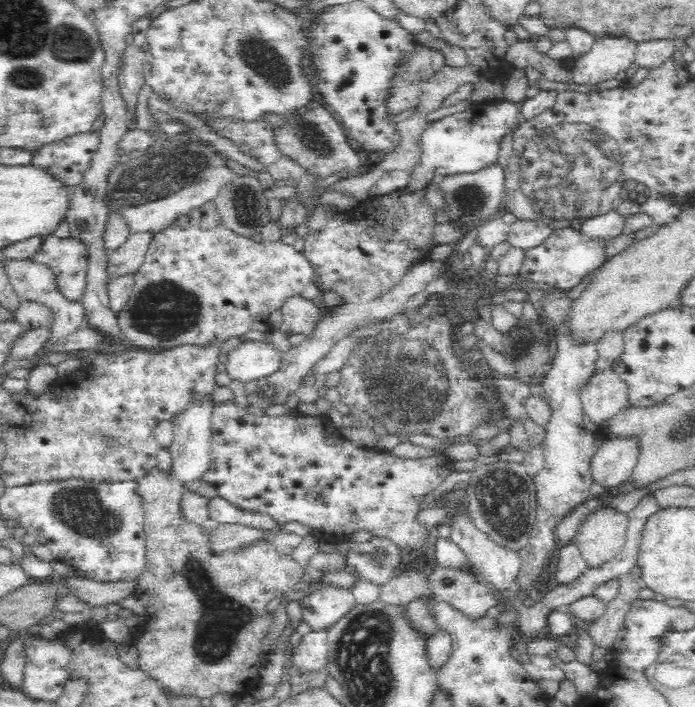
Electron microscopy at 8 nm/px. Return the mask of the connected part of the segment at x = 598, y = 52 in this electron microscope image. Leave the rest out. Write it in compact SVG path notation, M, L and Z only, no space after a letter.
M628 38L600 39L590 54L574 58L574 81L593 86L614 79L619 72L634 66L637 46Z

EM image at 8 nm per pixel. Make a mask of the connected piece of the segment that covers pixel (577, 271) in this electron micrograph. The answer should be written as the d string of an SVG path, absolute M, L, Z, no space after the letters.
M562 227L562 230L552 229L548 238L538 246L524 251L520 277L525 278L530 285L548 286L555 292L565 293L576 288L586 276L596 272L608 260L606 246L611 238L598 238L582 232L578 227Z

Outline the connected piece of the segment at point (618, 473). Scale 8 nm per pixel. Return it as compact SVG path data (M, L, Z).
M613 437L596 448L592 457L591 478L604 490L625 486L637 462L638 449L630 439Z

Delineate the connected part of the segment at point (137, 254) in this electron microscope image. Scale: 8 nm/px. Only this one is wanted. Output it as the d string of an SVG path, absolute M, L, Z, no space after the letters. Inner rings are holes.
M146 233L128 235L124 244L120 244L114 250L108 249L106 270L110 280L135 272L140 268L152 235Z

